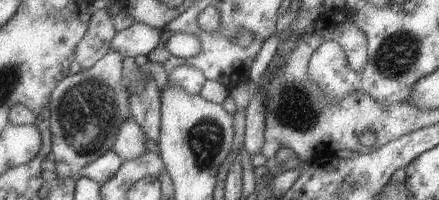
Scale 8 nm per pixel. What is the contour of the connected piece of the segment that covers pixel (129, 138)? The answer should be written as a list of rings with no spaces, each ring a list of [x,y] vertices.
[[[129,118],[122,124],[112,150],[124,161],[130,161],[143,156],[154,145],[135,120]]]

